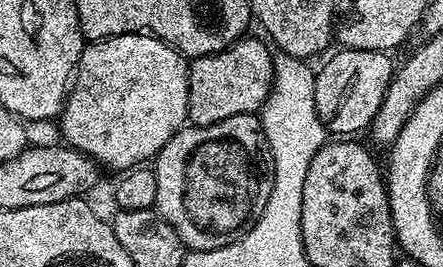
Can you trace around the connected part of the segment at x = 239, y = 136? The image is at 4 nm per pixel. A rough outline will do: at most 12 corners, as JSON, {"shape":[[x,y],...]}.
{"shape":[[258,114],[185,125],[154,210],[191,251],[241,238],[275,180]]}

